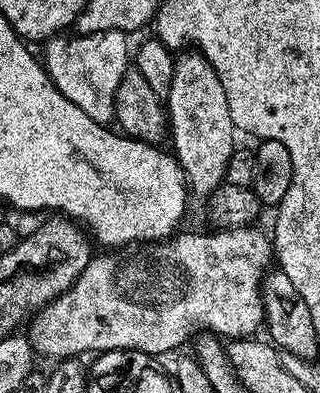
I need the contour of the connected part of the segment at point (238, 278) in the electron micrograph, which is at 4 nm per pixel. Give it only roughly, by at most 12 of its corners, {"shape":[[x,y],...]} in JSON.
{"shape":[[258,225],[95,254],[35,352],[162,357],[257,336]]}

